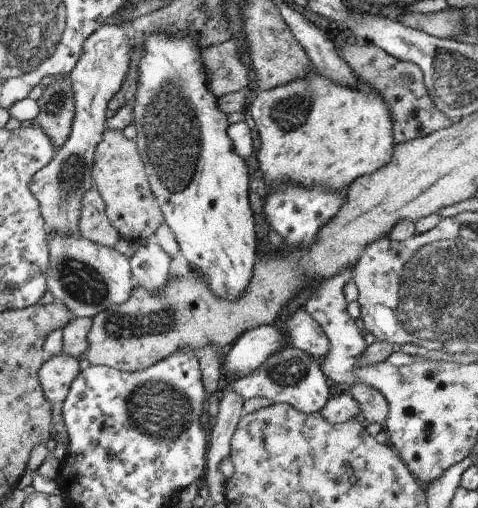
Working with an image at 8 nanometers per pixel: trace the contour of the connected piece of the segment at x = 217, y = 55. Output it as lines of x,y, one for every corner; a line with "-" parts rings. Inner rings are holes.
232,37
202,50
208,89
216,98
251,88
250,72
241,61
236,42
237,39

